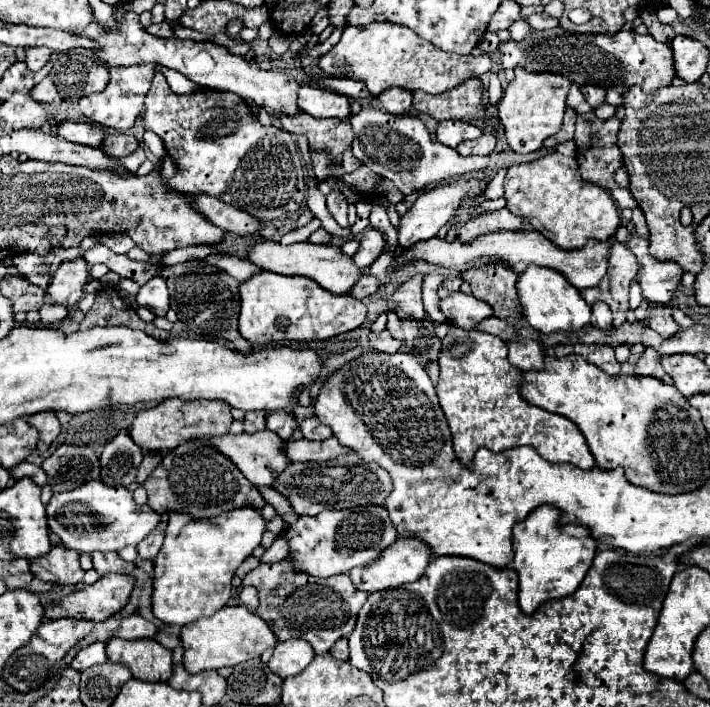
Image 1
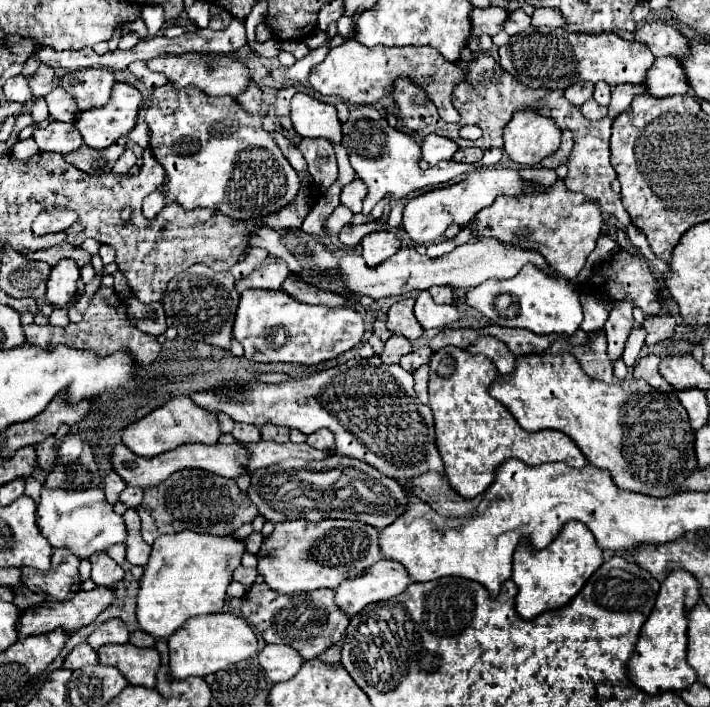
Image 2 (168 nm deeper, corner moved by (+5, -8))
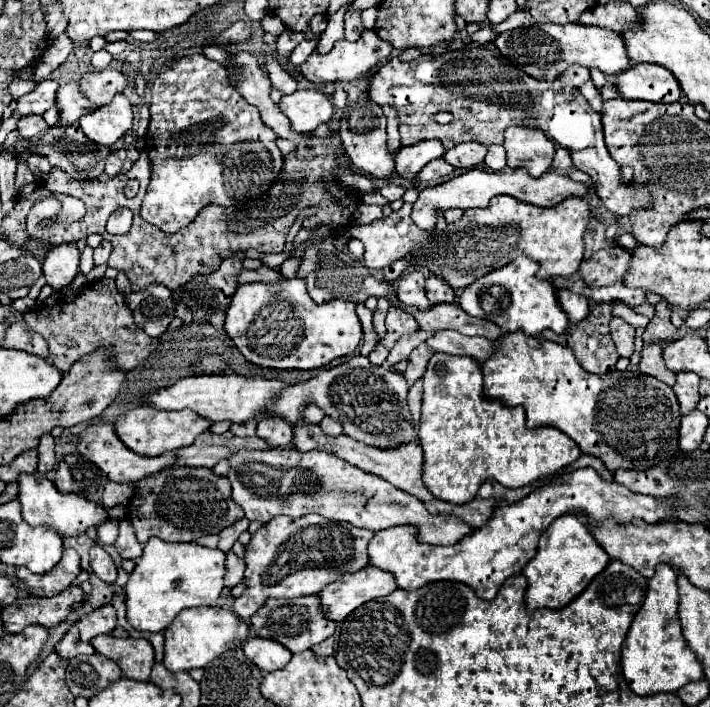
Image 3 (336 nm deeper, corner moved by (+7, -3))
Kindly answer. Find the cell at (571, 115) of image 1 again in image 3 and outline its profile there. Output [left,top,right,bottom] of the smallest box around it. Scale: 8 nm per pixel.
[553,147,573,171]

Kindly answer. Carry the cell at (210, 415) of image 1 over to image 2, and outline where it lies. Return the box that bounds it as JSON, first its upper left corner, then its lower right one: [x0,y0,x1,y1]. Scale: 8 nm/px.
[123,396,221,458]

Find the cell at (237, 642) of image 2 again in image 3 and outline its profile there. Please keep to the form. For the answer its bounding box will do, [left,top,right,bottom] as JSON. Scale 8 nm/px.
[163,607,249,673]

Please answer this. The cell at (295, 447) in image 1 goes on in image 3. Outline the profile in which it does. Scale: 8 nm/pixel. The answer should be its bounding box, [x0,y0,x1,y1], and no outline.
[177,431,271,467]

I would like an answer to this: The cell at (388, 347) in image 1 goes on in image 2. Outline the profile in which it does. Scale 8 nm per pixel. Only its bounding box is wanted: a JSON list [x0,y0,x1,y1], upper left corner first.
[381,336,413,364]

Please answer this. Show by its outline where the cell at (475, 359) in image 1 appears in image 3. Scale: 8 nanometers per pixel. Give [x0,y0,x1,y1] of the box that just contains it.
[419,353,581,503]

